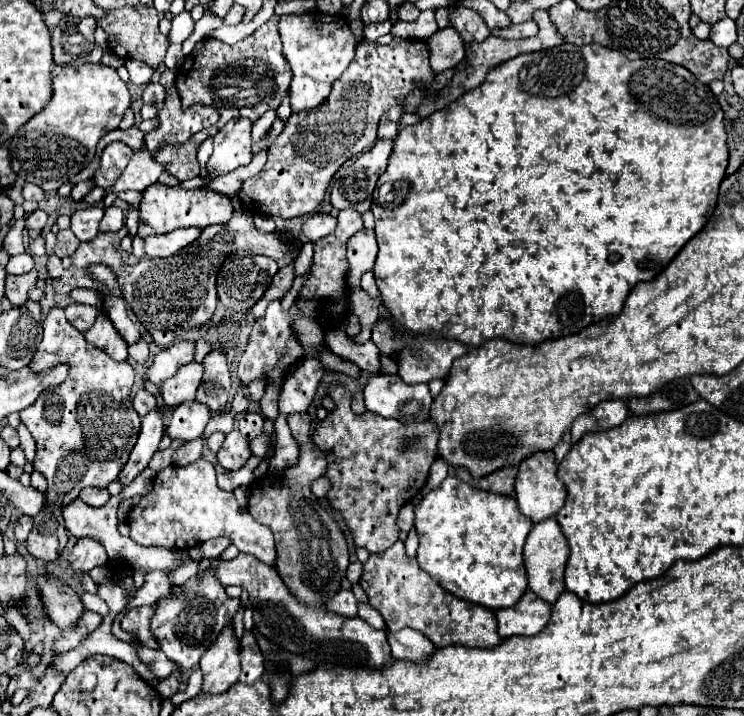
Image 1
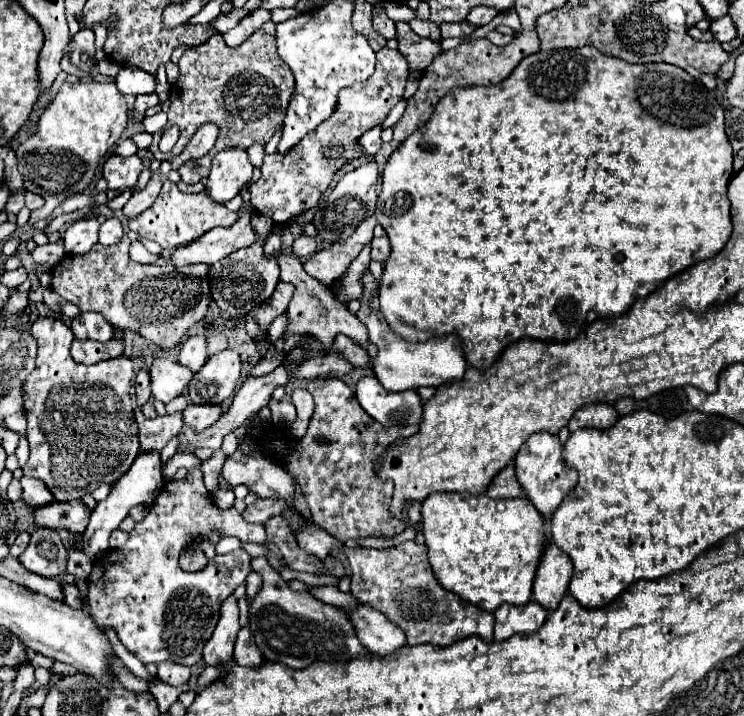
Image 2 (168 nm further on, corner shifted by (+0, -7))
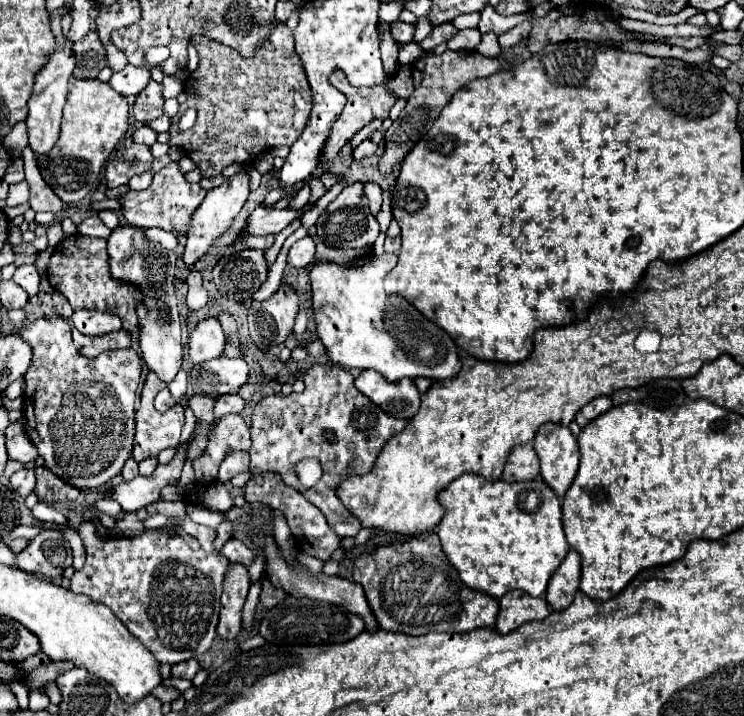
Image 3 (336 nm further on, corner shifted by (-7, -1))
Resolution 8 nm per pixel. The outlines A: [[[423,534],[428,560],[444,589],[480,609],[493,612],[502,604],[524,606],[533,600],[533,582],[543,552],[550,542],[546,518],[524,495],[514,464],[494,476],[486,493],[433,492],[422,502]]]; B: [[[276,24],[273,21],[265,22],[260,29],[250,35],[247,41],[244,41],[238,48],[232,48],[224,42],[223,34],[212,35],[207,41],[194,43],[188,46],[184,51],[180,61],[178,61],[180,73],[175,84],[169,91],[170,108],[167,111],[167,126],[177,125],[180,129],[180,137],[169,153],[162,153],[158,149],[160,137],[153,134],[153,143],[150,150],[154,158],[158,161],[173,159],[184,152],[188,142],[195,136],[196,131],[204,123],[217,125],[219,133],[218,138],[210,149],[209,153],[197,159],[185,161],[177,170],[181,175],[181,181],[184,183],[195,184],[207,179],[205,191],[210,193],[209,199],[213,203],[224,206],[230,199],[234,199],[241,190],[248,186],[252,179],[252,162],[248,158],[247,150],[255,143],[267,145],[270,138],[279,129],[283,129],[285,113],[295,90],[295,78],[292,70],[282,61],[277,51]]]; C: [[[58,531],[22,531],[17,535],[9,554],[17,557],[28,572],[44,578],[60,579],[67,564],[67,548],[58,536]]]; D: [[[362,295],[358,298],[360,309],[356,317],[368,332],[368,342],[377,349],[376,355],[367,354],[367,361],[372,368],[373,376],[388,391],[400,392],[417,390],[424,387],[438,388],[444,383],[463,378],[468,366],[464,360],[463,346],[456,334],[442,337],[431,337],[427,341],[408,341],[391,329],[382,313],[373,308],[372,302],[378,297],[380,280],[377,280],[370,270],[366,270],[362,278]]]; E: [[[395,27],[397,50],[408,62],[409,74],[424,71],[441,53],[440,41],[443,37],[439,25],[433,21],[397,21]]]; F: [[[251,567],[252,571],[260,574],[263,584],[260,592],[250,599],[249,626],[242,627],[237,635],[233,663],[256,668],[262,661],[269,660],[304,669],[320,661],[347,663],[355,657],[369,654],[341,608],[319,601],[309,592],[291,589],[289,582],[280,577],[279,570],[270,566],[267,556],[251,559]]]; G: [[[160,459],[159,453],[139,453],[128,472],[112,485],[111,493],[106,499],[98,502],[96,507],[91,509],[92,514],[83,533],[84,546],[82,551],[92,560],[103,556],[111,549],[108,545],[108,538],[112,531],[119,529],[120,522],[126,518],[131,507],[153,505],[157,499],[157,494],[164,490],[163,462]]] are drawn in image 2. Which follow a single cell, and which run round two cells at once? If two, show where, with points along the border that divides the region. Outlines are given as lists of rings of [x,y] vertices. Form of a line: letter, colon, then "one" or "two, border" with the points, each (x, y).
A: two, border (485, 494), (493, 498), (509, 498), (523, 495)
B: two, border (246, 150), (239, 147), (229, 147), (220, 150), (211, 161), (207, 178)
C: two, border (31, 533), (27, 545), (19, 557)
D: one
E: two, border (409, 23), (411, 29), (419, 36), (439, 42)
F: two, border (249, 626), (248, 628), (252, 633), (255, 645), (265, 659)
G: one

